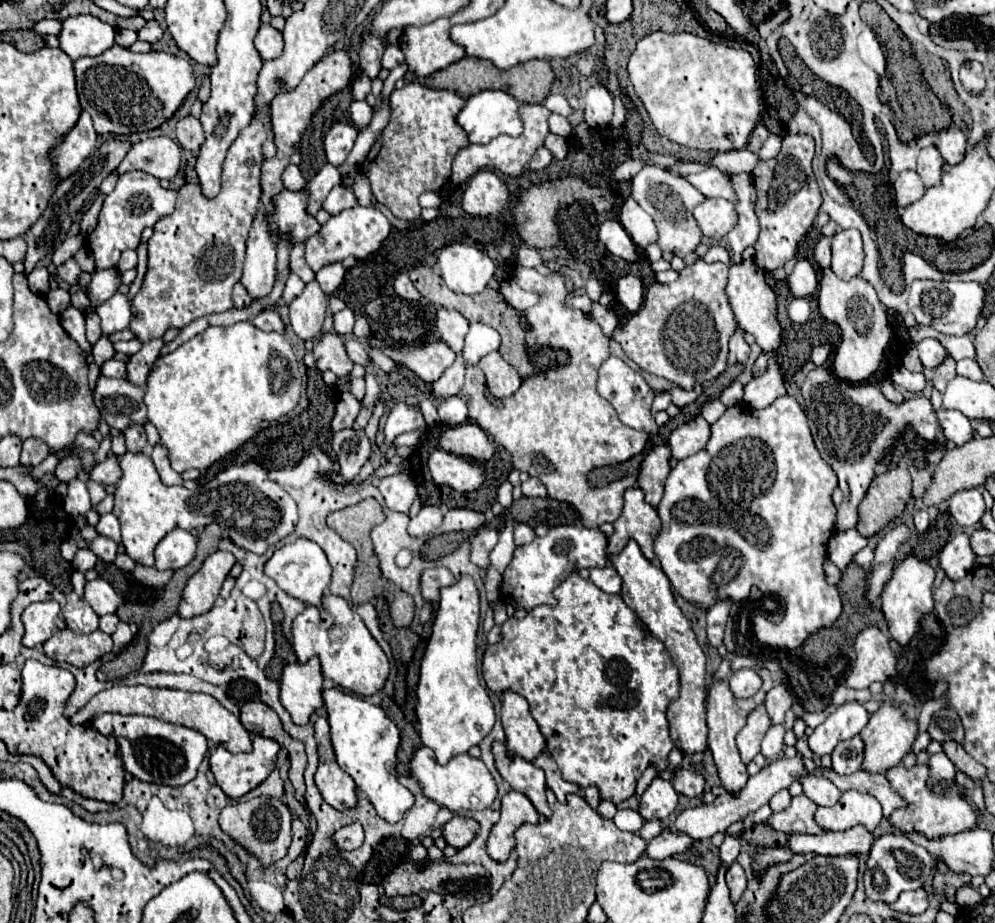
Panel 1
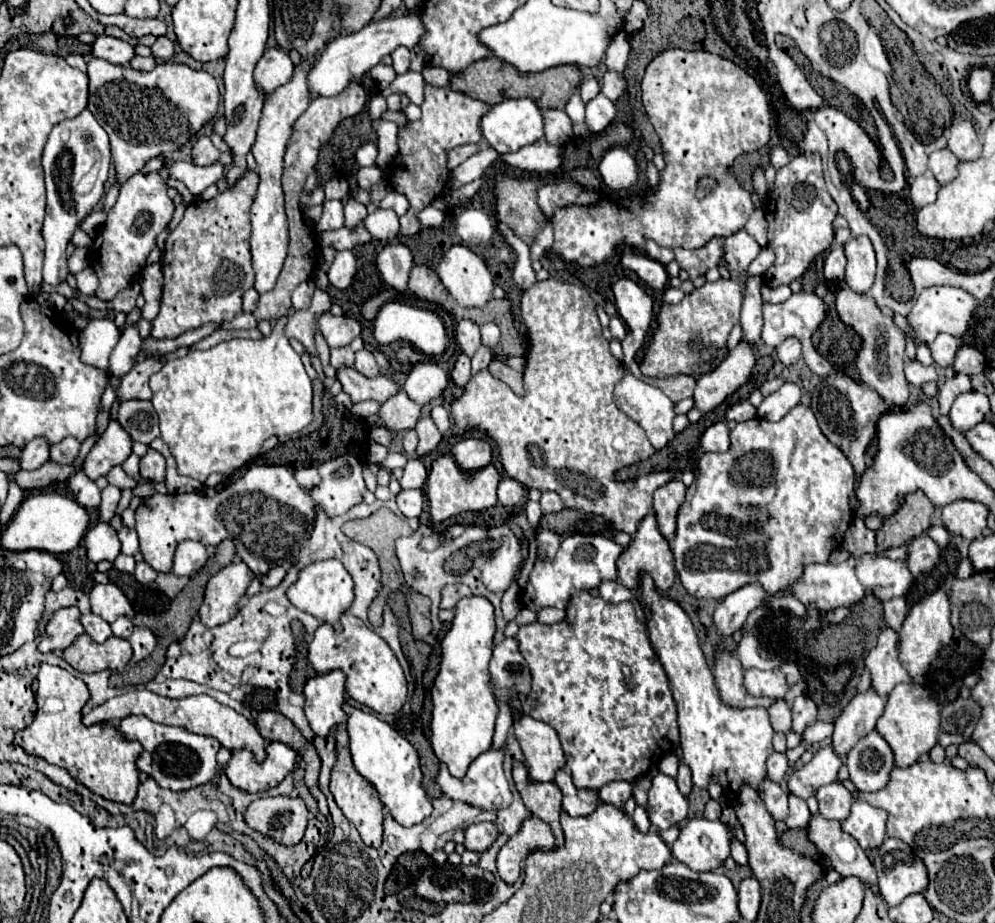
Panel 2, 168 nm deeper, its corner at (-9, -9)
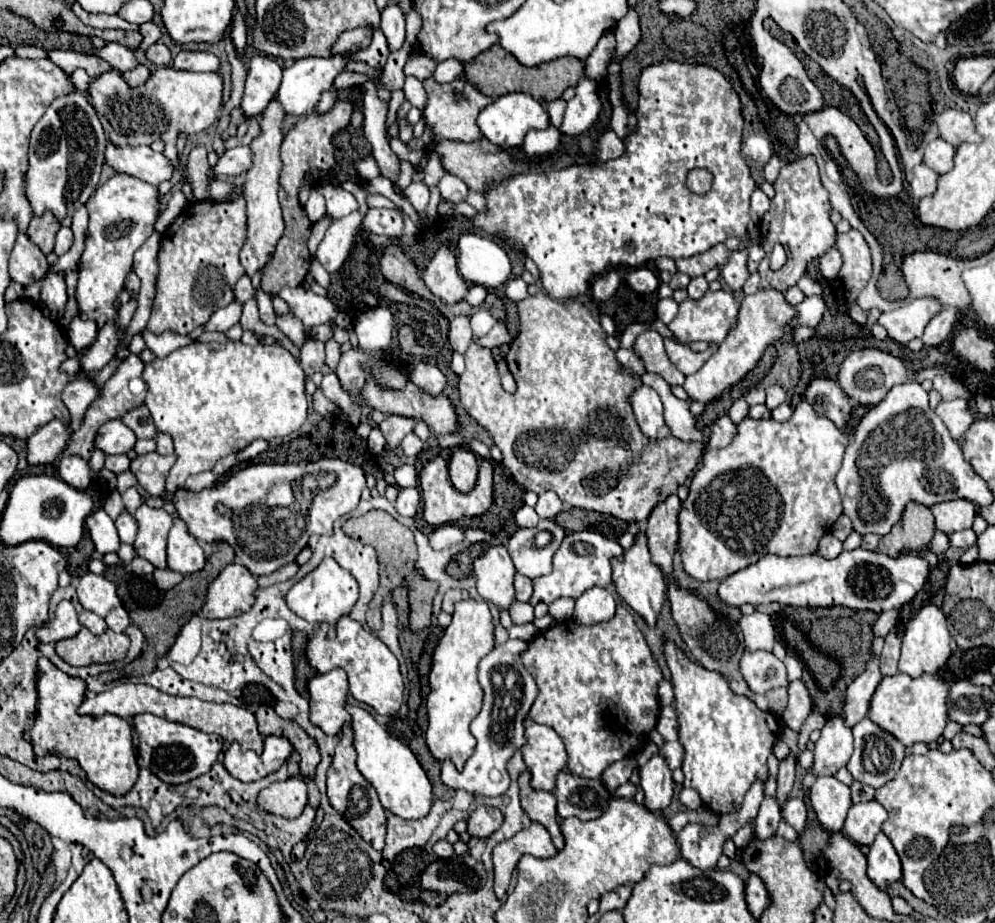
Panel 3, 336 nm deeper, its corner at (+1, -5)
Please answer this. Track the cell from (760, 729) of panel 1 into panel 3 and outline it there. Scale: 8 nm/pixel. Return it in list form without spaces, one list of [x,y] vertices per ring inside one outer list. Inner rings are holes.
[[[671,639],[663,641],[663,655],[675,689],[679,743],[685,749],[683,787],[697,789],[703,805],[719,815],[739,809],[749,785],[757,777],[769,777],[767,757],[779,739],[777,717],[757,709],[747,697],[735,695],[719,673],[691,661]]]

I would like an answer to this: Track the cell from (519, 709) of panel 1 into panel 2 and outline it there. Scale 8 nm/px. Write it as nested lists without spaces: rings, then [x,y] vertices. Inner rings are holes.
[[[521,715],[513,725],[513,733],[523,749],[531,779],[539,783],[553,781],[555,773],[565,765],[565,753],[555,729],[529,715]]]

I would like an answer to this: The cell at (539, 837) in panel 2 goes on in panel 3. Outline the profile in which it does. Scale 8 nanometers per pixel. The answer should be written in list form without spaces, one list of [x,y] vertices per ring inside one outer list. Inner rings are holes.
[[[533,821],[531,827],[521,829],[511,839],[495,845],[493,873],[495,873],[495,895],[497,897],[505,895],[509,881],[511,881],[511,875],[513,875],[513,869],[515,869],[519,857],[525,853],[533,855],[533,857],[541,857],[541,859],[553,857],[557,853],[547,829],[541,823]]]

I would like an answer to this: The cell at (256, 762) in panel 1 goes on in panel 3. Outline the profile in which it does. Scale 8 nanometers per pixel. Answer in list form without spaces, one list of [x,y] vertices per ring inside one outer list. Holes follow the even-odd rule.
[[[269,735],[265,737],[265,749],[261,755],[257,755],[255,751],[243,753],[237,743],[231,743],[231,747],[225,751],[223,765],[231,777],[249,783],[277,771],[287,761],[291,751],[293,747],[285,737]]]

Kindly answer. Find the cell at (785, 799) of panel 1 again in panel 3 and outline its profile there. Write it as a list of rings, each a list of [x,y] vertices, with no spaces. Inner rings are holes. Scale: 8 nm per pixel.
[[[787,799],[783,809],[781,809],[781,817],[785,823],[789,823],[793,829],[803,831],[807,825],[807,807],[803,803],[803,799]]]

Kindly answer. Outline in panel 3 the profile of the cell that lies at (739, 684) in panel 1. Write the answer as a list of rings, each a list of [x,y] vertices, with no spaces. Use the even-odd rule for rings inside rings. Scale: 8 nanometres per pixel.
[[[765,651],[743,653],[741,675],[753,693],[767,693],[771,689],[787,685],[783,661],[779,661],[773,653]]]

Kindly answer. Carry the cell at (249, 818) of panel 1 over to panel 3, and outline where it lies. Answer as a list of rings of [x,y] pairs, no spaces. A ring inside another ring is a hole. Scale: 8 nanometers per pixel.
[[[289,777],[287,781],[279,781],[265,787],[257,797],[257,805],[259,811],[285,817],[285,819],[297,819],[307,805],[305,779]]]

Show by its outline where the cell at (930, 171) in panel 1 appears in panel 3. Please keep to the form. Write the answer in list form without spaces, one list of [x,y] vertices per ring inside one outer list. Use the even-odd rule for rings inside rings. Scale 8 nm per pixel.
[[[935,139],[935,141],[931,141],[927,145],[923,163],[927,167],[931,167],[937,175],[943,175],[953,167],[953,155],[955,155],[955,147],[953,145],[949,145],[943,139]]]

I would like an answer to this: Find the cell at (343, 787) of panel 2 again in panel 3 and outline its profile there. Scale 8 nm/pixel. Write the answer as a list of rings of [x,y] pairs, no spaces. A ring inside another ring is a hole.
[[[345,725],[341,729],[341,739],[337,743],[335,749],[335,757],[333,763],[327,771],[327,797],[329,803],[333,805],[333,809],[337,809],[341,815],[345,815],[345,821],[367,841],[373,845],[373,849],[383,849],[385,845],[385,809],[379,803],[379,797],[373,789],[373,785],[369,785],[369,781],[365,781],[365,777],[359,773],[359,769],[355,767],[355,753],[353,753],[353,733],[351,727]]]

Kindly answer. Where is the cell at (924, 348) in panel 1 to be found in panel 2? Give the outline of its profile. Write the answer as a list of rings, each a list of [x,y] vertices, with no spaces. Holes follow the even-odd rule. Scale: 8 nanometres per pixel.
[[[939,333],[939,337],[929,345],[929,349],[939,367],[951,367],[959,349],[959,339],[951,337],[949,333]]]

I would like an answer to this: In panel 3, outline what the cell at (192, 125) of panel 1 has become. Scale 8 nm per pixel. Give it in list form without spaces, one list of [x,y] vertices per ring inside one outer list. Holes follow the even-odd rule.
[[[195,147],[189,157],[187,157],[187,177],[189,177],[189,183],[193,187],[193,193],[195,193],[195,201],[203,201],[203,199],[209,199],[207,197],[207,185],[209,185],[209,177],[207,177],[207,171],[209,171],[209,161],[207,161],[207,149],[205,147]]]

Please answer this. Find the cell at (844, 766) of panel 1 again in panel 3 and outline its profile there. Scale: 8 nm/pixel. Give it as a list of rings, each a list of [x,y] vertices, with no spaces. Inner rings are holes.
[[[869,717],[861,719],[853,727],[853,739],[855,739],[855,751],[847,763],[847,769],[853,775],[853,779],[859,783],[871,785],[875,789],[879,789],[881,785],[891,781],[895,777],[897,769],[901,767],[901,761],[905,757],[905,747],[893,735],[889,735],[881,727],[873,725],[873,721]]]

